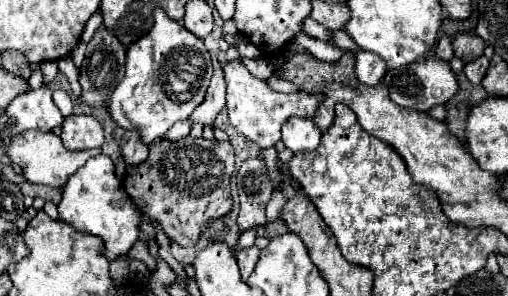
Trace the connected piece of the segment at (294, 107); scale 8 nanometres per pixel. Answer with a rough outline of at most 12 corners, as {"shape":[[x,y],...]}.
{"shape":[[239,60],[223,68],[233,128],[261,148],[323,96],[273,92]]}

